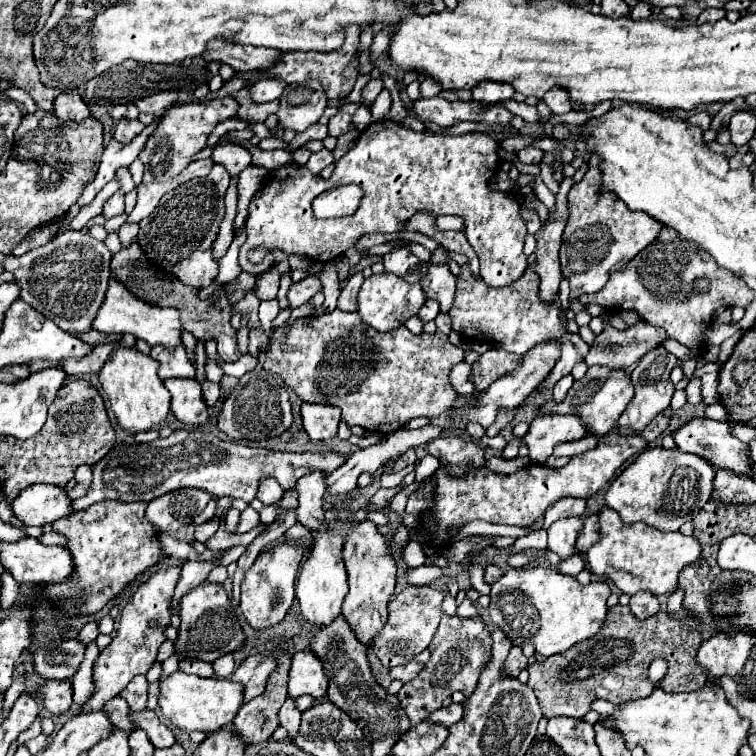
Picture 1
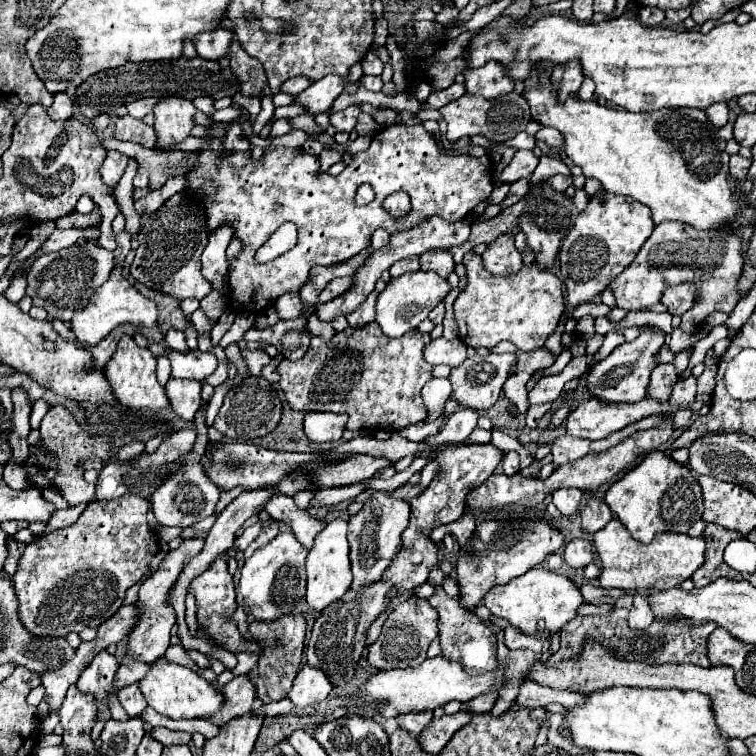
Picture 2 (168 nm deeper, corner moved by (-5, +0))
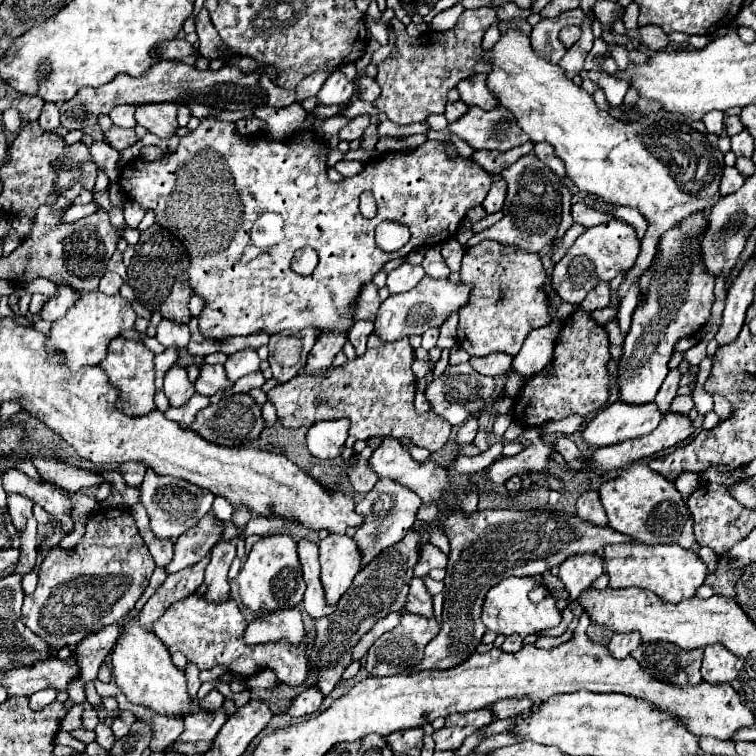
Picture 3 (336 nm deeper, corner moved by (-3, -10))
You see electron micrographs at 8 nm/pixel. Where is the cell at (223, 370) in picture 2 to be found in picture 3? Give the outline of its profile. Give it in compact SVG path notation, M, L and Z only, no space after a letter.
M196 392L184 406L180 408L170 407L165 411L164 415L169 420L176 421L184 427L189 427L198 411L209 404L209 397Z

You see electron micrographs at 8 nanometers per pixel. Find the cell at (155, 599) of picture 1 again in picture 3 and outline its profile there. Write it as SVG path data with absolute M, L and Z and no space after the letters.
M209 511L195 527L179 535L179 539L175 541L175 557L165 567L167 573L177 573L185 567L199 563L211 551L211 543L219 543L221 535L223 523L215 517L213 511Z

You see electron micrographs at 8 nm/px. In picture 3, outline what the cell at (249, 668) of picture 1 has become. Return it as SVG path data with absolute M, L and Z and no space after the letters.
M217 709L213 713L209 711L199 711L199 713L189 713L183 717L185 721L185 731L179 735L177 743L195 743L195 741L213 741L227 721L227 715L223 709Z

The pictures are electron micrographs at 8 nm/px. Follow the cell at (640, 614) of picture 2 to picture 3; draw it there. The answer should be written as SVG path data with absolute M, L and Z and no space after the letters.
M619 633L619 635L611 637L607 649L615 659L625 659L639 647L639 643L641 643L639 635L635 635L635 633Z

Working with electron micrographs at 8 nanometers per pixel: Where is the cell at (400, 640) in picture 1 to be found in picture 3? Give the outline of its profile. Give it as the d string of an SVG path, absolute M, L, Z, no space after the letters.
M401 611L401 623L383 633L369 649L367 653L367 659L365 659L365 669L369 675L375 675L375 677L385 677L385 675L399 675L399 673L405 673L407 667L413 667L421 657L423 657L423 649L425 645L435 639L435 635L439 633L439 623L435 617L427 619L427 617L421 617L421 615L413 615L409 611Z

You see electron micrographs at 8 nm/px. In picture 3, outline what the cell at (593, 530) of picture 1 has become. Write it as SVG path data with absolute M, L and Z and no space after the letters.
M585 491L585 493L577 499L575 507L577 507L577 515L579 515L581 519L587 519L587 521L591 521L591 523L595 523L595 525L607 525L605 509L603 509L603 505L601 505L601 501L599 501L597 491Z

